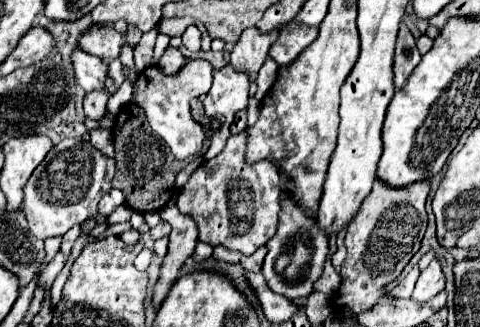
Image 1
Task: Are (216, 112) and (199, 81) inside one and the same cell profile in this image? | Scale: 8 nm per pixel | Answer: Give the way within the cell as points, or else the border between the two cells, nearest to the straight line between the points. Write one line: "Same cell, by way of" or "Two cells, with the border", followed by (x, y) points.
Two cells, with the border (207, 94), (209, 93), (209, 90), (212, 86), (212, 77), (214, 72)

